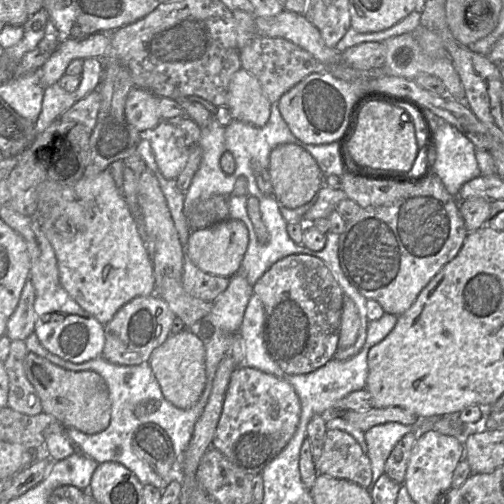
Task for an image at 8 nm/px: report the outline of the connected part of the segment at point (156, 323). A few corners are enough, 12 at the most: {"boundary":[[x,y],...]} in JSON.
{"boundary":[[155,294],[104,325],[102,357],[148,362],[175,317]]}

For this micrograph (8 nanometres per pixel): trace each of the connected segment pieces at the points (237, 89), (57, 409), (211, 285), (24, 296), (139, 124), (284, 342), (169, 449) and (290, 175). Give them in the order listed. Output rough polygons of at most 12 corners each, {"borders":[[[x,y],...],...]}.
{"borders":[[[233,75],[225,106],[234,120],[263,127],[271,105],[254,75]],[[27,353],[44,413],[86,434],[107,428],[111,401],[94,371]],[[187,258],[181,283],[194,298],[213,302],[229,279],[205,273]],[[29,278],[8,320],[11,341],[34,332],[36,298]],[[133,87],[125,116],[143,136],[162,120],[159,97]],[[305,254],[253,285],[263,343],[287,374],[338,349],[344,292]],[[139,425],[132,449],[166,483],[181,480],[172,442]],[[307,150],[270,152],[274,197],[289,209],[309,203],[324,175]]]}

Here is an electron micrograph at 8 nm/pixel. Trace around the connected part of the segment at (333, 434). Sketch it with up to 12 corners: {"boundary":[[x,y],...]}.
{"boundary":[[327,430],[316,470],[365,489],[369,457],[353,436]]}

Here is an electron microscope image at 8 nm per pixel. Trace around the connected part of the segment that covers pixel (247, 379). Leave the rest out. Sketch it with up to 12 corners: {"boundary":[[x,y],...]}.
{"boundary":[[233,370],[212,445],[261,474],[294,436],[294,388]]}

